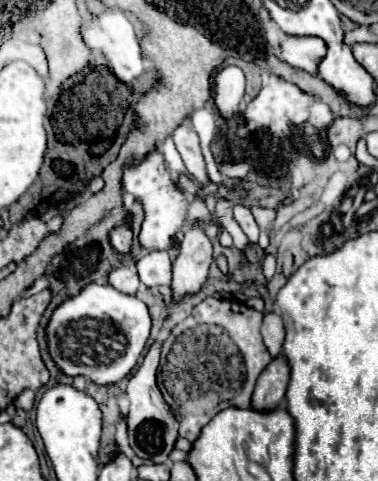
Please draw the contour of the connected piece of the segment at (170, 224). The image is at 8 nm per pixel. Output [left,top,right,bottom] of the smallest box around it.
[122,149,188,249]

